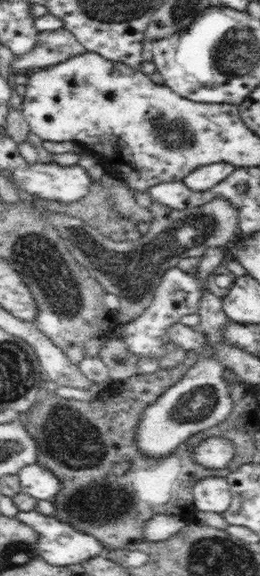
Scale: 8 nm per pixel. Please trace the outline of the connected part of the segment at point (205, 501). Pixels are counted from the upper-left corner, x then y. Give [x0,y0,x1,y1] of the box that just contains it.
[191,477,232,514]

